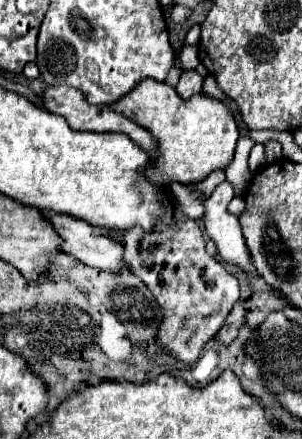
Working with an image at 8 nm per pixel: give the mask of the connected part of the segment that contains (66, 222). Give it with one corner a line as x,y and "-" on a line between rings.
48,211
44,213
44,217
60,235
62,253
76,257
88,267
104,271
120,271
124,267
122,243
100,235
96,227
80,219
72,219
70,215
52,215
52,211

